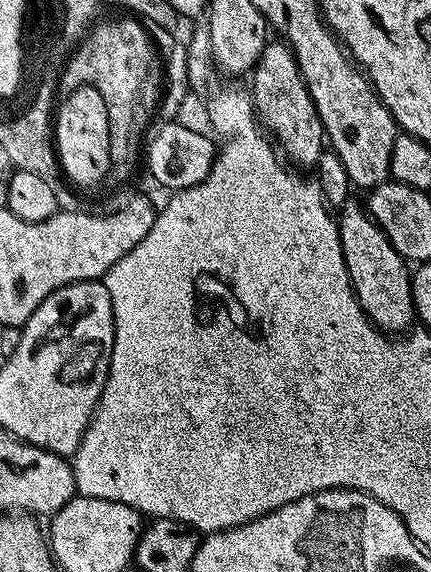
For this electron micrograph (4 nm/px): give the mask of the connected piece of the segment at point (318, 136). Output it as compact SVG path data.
M268 41L252 72L249 95L260 125L272 134L284 157L292 164L314 167L325 149L326 137L314 101L303 84L302 74L288 43Z

